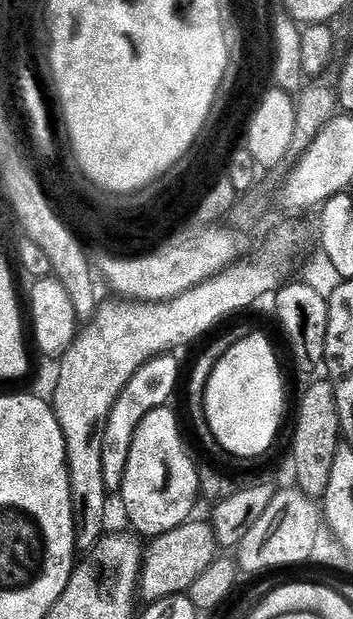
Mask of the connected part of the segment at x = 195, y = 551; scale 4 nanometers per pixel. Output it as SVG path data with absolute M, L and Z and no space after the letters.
M198 518L191 519L179 528L168 530L163 536L153 537L149 544L150 549L145 549L140 564L140 592L150 602L162 600L165 596L186 594L196 578L220 556L220 545L214 535L213 523L201 524Z

